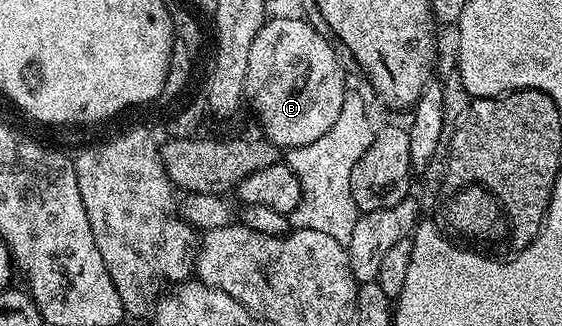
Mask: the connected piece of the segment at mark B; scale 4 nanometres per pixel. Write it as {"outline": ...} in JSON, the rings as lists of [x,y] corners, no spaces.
{"outline":[[[304,18],[265,20],[246,62],[247,103],[252,103],[260,115],[263,135],[281,150],[306,146],[322,138],[334,126],[344,101],[344,68],[332,49],[333,41],[307,22]]]}

